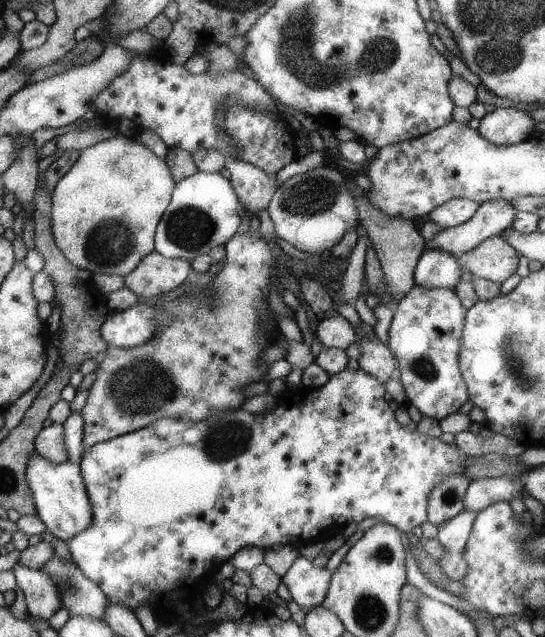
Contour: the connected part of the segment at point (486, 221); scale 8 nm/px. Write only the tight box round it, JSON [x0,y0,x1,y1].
[424,200,517,256]

